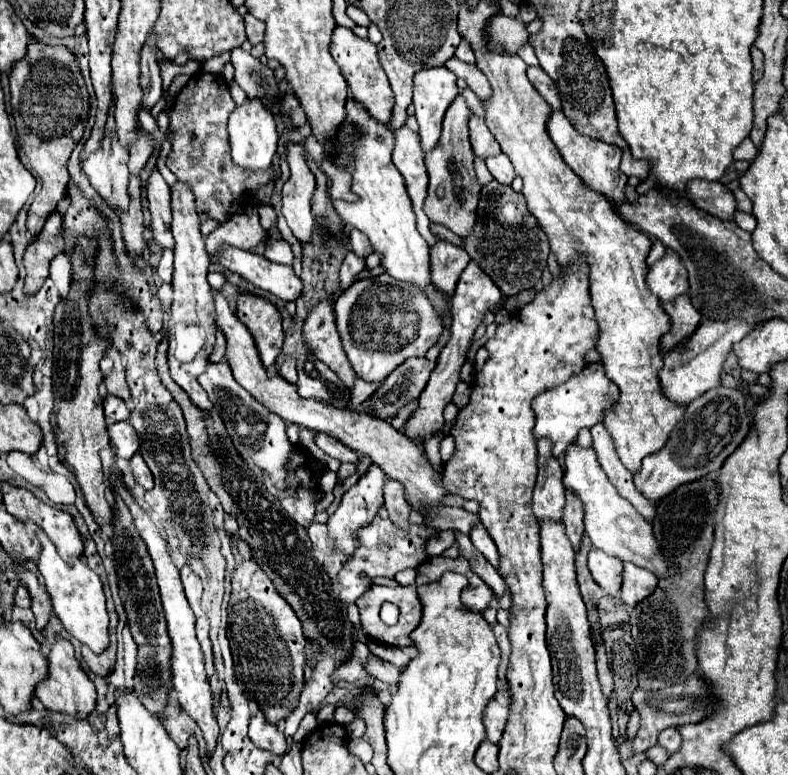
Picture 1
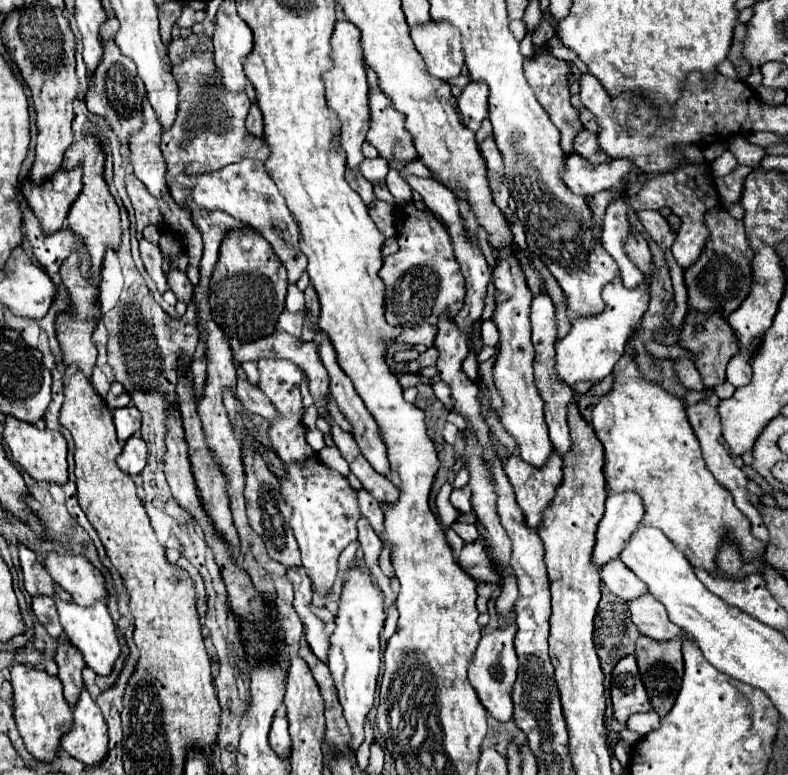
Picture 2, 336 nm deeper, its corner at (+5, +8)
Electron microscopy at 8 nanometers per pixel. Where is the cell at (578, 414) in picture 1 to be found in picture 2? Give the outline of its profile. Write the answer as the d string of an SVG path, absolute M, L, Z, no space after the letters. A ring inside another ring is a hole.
M614 278L614 282L606 284L602 290L602 300L606 310L592 318L574 318L572 328L566 338L554 344L556 348L556 370L558 376L566 384L576 384L580 380L604 380L612 374L616 362L622 358L626 342L640 330L640 322L644 312L648 310L650 294L648 282L640 282L636 288L626 288L622 278Z

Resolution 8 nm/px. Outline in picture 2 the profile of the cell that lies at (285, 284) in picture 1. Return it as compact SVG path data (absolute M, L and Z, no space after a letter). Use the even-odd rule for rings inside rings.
M314 324L314 328L316 328L314 342L318 342L322 362L324 362L326 370L328 370L328 374L330 374L330 392L332 392L332 398L336 400L338 410L342 412L342 416L350 422L350 426L352 426L352 436L354 436L356 444L360 446L362 454L366 456L366 460L372 464L372 468L374 468L376 472L386 474L386 470L388 470L390 466L388 466L388 458L386 458L386 446L384 446L384 442L380 440L380 434L378 434L378 426L376 426L374 418L372 418L372 414L366 410L366 406L364 406L362 398L356 394L356 390L354 390L354 386L352 386L350 378L348 378L348 376L340 370L340 366L338 366L338 362L336 362L336 352L334 352L334 348L332 348L332 344L330 344L328 336L326 336L326 334L324 334L324 332L322 332L316 324Z

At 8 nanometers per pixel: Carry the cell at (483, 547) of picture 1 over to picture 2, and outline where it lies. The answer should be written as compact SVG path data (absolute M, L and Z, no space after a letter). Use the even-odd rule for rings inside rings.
M464 486L464 488L454 488L452 494L450 494L450 502L464 514L468 514L472 510L470 506L470 496L472 496L472 490L470 486Z

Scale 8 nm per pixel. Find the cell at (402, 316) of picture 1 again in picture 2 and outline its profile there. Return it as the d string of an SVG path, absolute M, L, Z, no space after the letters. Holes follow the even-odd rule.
M422 200L396 204L394 210L400 250L394 256L384 258L380 270L380 278L386 282L386 318L390 318L390 324L402 326L402 334L394 344L432 346L438 334L438 318L442 314L454 318L462 308L466 296L464 278L454 258L446 228L434 218L434 214L430 214L430 208Z

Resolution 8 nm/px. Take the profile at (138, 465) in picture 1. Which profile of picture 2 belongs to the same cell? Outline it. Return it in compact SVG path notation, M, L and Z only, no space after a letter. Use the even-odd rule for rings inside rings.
M132 436L130 442L124 444L122 454L116 458L116 464L126 472L126 474L140 474L146 466L146 442L140 436Z

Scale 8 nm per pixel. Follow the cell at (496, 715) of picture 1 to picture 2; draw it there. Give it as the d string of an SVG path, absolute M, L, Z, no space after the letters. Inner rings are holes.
M510 616L508 622L500 628L484 626L480 644L474 652L474 658L470 660L470 666L468 666L468 678L470 678L470 684L474 686L474 690L478 692L480 702L484 704L488 714L500 722L508 722L512 718L510 692L514 686L516 670L518 670L518 660L516 660L516 652L514 652L514 634L516 634L514 616Z

